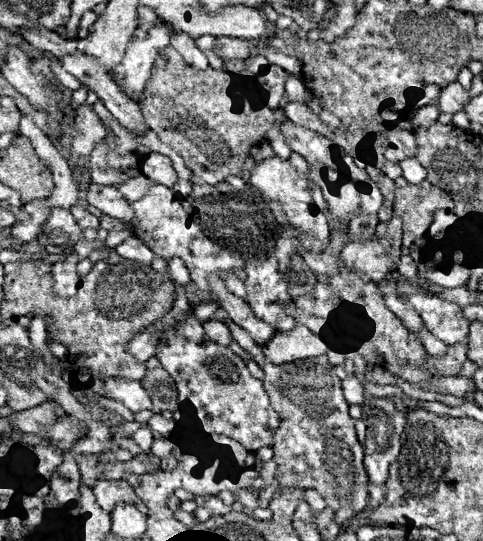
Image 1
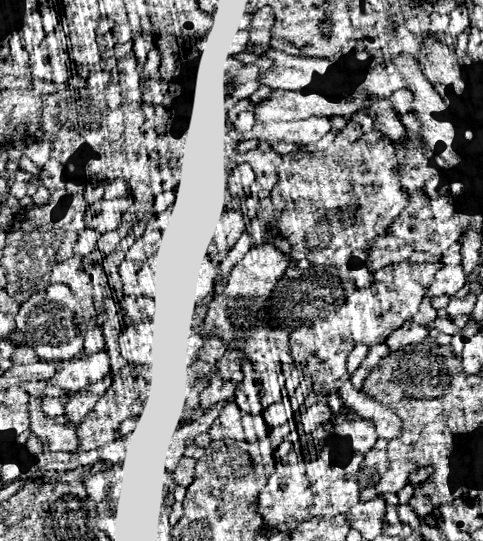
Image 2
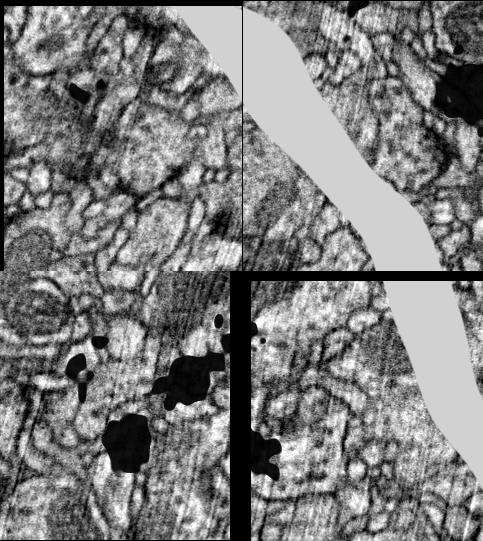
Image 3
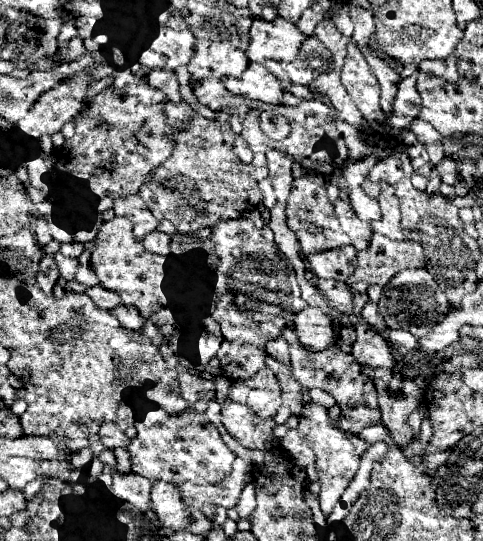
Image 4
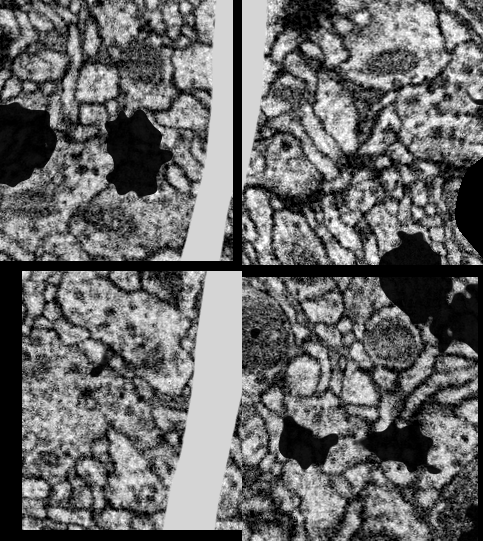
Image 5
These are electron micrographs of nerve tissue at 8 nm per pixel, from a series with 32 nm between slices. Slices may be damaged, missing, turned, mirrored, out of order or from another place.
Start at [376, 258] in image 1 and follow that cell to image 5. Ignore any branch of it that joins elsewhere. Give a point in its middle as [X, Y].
[304, 374]

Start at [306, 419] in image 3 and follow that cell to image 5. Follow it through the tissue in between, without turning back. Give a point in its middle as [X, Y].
[44, 398]

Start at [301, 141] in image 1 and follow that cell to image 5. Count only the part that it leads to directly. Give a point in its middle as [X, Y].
[299, 247]

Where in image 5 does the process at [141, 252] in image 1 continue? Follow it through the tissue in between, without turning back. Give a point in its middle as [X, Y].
[71, 335]

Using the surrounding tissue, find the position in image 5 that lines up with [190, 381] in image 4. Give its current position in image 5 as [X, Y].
[162, 410]

